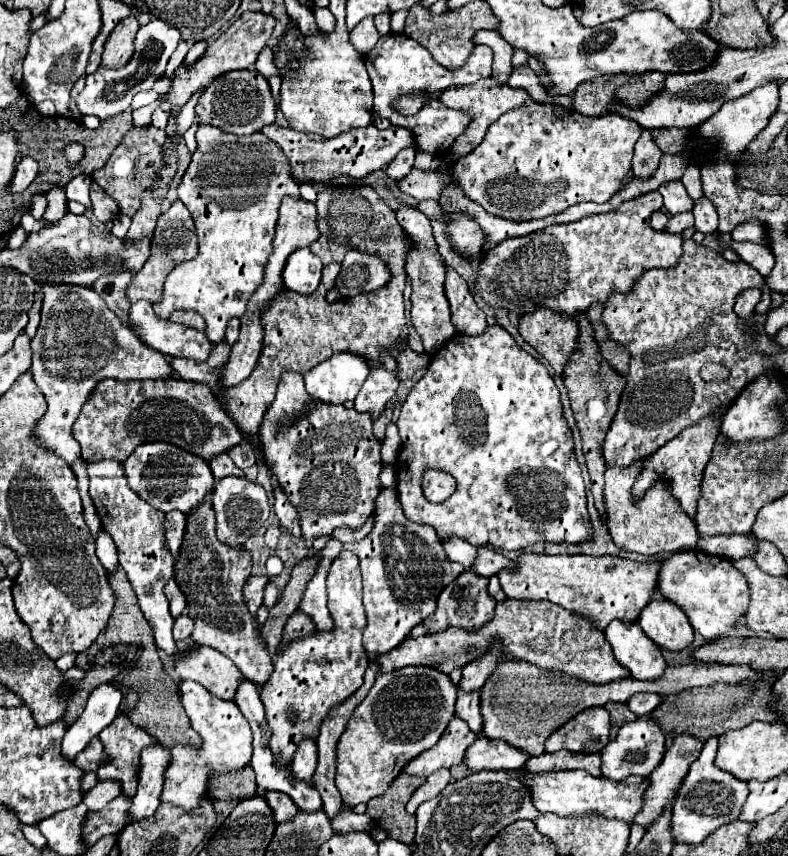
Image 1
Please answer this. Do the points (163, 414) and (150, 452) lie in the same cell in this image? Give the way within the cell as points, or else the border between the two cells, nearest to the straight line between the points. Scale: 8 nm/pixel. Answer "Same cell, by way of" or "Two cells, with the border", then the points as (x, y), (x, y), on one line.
Two cells, with the border (123, 464), (131, 456), (135, 447), (153, 441), (166, 441), (208, 462)

